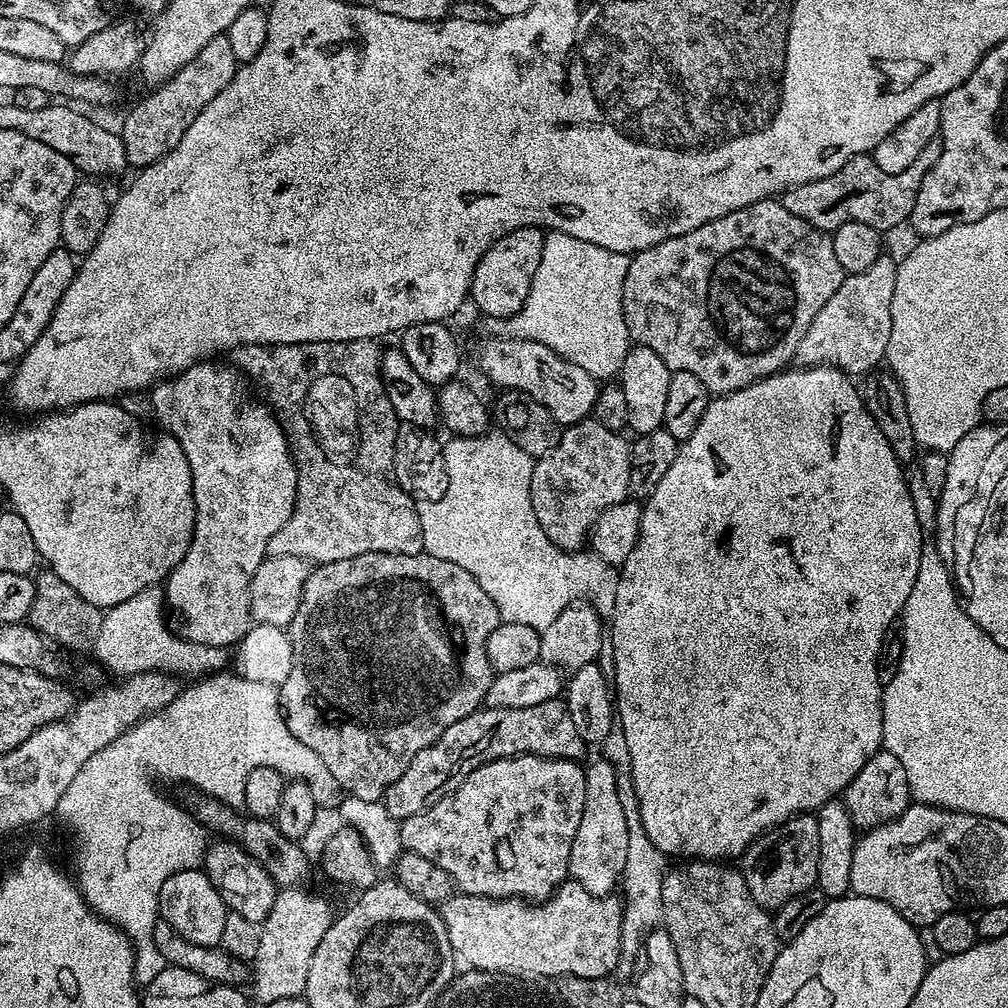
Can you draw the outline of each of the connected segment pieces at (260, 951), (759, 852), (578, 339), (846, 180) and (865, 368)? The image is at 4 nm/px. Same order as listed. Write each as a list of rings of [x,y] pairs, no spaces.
[[[303,887],[280,888],[274,898],[274,906],[270,906],[270,914],[259,925],[260,937],[256,947],[256,957],[250,961],[251,995],[261,1000],[261,1005],[279,1000],[295,1000],[303,997],[306,990],[306,978],[310,974],[310,958],[314,958],[314,950],[318,950],[318,942],[322,942],[322,934],[332,925],[334,911],[324,900],[303,892]]]
[[[815,815],[792,816],[785,824],[769,828],[744,851],[742,871],[754,902],[766,910],[786,906],[790,898],[798,898],[798,894],[815,888],[818,878],[818,822]]]
[[[548,232],[530,294],[522,310],[506,321],[506,327],[512,331],[509,333],[515,339],[533,340],[554,349],[562,358],[582,366],[597,381],[615,377],[630,347],[622,310],[622,286],[629,259],[629,253],[606,250],[594,246],[594,242],[570,238],[570,234]]]
[[[935,136],[922,149],[922,154],[918,154],[918,159],[907,170],[902,170],[902,174],[886,174],[886,170],[878,170],[871,155],[855,156],[826,178],[788,189],[783,193],[782,202],[790,214],[798,214],[798,218],[810,222],[810,226],[829,234],[846,222],[866,222],[866,226],[874,226],[881,234],[888,234],[891,228],[911,217],[918,186],[922,186],[922,178],[926,178],[930,166],[938,162],[938,154],[942,154],[942,142],[939,136]]]
[[[881,254],[870,266],[870,270],[853,272],[845,275],[842,286],[834,290],[830,302],[818,310],[814,322],[810,322],[810,330],[802,334],[802,342],[796,347],[795,363],[800,366],[827,366],[839,368],[853,378],[863,377],[865,374],[879,369],[885,363],[890,346],[890,302],[894,302],[894,278],[896,277],[895,259],[891,260],[888,254]]]

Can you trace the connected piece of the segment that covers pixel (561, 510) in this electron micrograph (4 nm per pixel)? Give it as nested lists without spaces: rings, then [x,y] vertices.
[[[594,419],[579,420],[576,424],[567,425],[560,433],[558,446],[550,454],[539,457],[532,465],[530,498],[534,506],[534,518],[546,530],[546,538],[554,542],[563,552],[575,553],[585,547],[594,522],[610,506],[629,499],[628,483],[630,482],[630,458],[632,449],[629,441],[614,430],[606,430]]]

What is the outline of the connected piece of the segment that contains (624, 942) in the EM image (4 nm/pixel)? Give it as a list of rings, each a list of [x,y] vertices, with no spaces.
[[[614,716],[610,731],[600,745],[601,757],[614,766],[617,795],[622,810],[625,811],[629,849],[626,850],[626,866],[623,867],[620,888],[624,905],[622,918],[622,938],[620,939],[621,955],[636,957],[643,947],[645,937],[663,921],[664,903],[662,902],[662,882],[668,871],[668,858],[664,852],[654,846],[646,828],[642,825],[641,811],[638,809],[637,792],[634,790],[632,767],[630,766],[630,750],[627,749],[626,734],[623,733],[622,722]]]

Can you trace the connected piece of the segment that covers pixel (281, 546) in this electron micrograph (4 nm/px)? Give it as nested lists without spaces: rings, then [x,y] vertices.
[[[347,340],[250,344],[235,353],[235,367],[268,395],[267,403],[284,427],[296,462],[296,505],[286,526],[268,540],[271,555],[293,556],[321,565],[371,552],[418,554],[424,551],[417,501],[400,489],[394,471],[401,421],[396,419],[390,398],[386,398],[380,377],[381,351],[381,345],[375,340]]]

